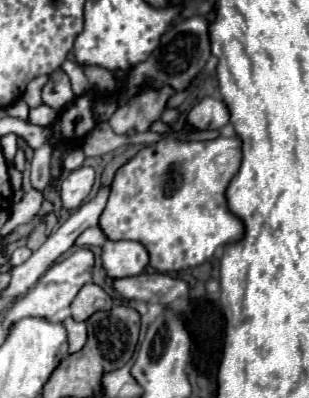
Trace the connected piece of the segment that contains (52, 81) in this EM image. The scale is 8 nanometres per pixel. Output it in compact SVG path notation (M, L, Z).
M57 68L55 72L51 72L49 80L41 92L43 104L53 108L55 112L61 112L73 104L73 98L75 98L75 94L71 90L69 76L63 72L63 68Z

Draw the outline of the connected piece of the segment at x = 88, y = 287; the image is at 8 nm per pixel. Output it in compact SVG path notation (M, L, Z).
M85 284L79 294L75 296L75 300L69 306L71 318L77 322L85 322L89 316L93 316L99 310L109 310L113 306L109 294L97 286L97 284Z

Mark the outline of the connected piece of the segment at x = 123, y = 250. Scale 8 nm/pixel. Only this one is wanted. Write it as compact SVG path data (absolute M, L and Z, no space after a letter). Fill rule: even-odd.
M107 240L103 244L101 266L103 266L109 280L137 276L145 270L147 264L149 264L149 254L147 254L145 246L141 246L139 242Z

